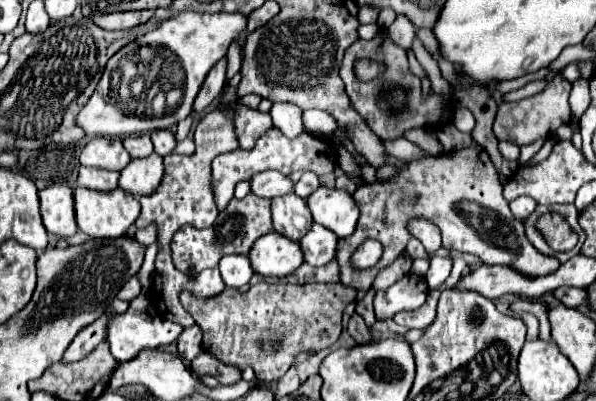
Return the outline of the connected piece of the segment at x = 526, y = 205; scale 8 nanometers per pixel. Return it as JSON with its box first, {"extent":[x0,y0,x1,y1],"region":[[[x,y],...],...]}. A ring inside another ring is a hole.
{"extent":[513,196,535,220],"region":[[[521,196],[521,198],[517,198],[517,200],[513,200],[513,216],[517,218],[517,220],[525,220],[525,218],[529,218],[531,214],[533,214],[533,210],[535,210],[535,202],[533,202],[533,198],[529,198],[529,196]]]}

